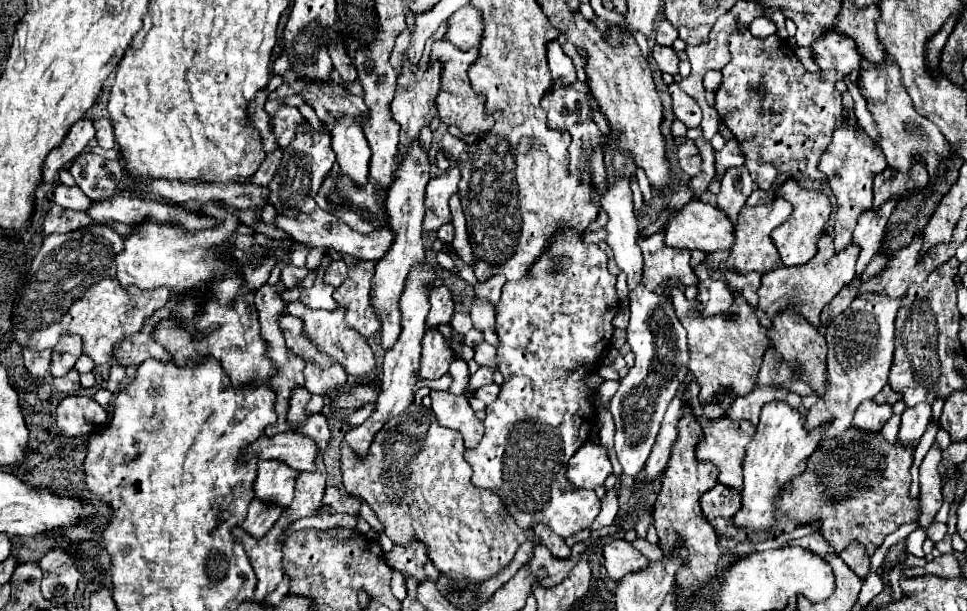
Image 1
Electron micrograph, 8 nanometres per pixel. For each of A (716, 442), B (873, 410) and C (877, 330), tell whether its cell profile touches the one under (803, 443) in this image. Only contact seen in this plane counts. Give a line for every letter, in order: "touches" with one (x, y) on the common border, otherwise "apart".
A: touches (742, 467)
B: apart
C: touches (814, 427)

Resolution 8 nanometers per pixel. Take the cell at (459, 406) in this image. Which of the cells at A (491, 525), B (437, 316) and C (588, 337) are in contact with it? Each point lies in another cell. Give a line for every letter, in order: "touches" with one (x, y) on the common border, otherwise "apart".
A: touches (448, 427)
B: apart
C: touches (480, 439)

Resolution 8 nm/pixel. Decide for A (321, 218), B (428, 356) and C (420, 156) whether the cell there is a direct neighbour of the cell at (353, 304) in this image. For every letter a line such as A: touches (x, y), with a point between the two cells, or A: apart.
A: touches (368, 260)
B: apart
C: touches (370, 299)

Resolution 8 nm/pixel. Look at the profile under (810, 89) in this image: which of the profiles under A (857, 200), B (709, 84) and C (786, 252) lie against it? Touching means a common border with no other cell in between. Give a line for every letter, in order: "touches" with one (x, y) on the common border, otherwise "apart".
A: touches (828, 146)
B: touches (721, 80)
C: touches (785, 181)

